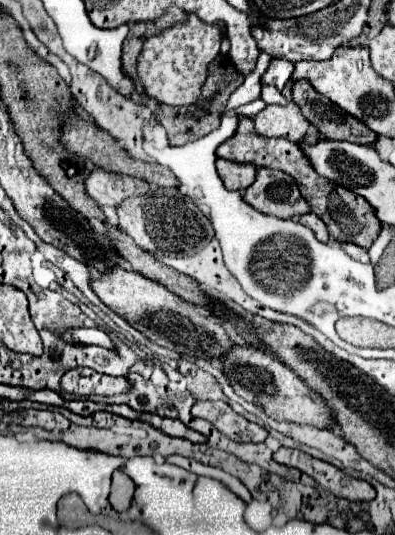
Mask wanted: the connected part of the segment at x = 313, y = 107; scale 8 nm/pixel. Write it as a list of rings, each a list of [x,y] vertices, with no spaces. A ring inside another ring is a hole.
[[[299,79],[293,83],[293,101],[299,105],[303,117],[313,123],[323,137],[351,141],[361,145],[371,145],[377,135],[367,129],[355,117],[343,113],[331,99],[317,93],[315,87],[307,79]]]

